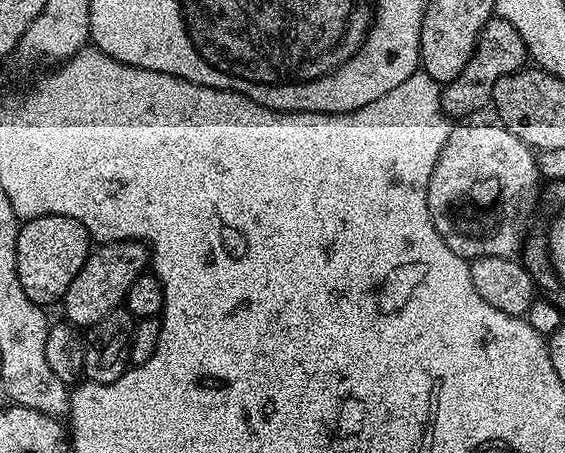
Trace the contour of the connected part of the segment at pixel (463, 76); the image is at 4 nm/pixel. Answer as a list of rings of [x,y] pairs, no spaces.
[[[500,17],[489,19],[485,28],[481,30],[481,35],[477,38],[477,48],[473,50],[473,56],[469,58],[467,65],[463,65],[463,73],[459,73],[459,77],[455,77],[455,81],[444,84],[441,92],[441,108],[450,117],[456,117],[456,115],[476,116],[473,115],[476,111],[481,111],[484,107],[488,108],[492,104],[495,81],[499,81],[499,77],[507,77],[511,73],[522,70],[528,59],[529,50],[525,48],[523,37],[519,37],[515,25],[511,25],[506,19]]]

